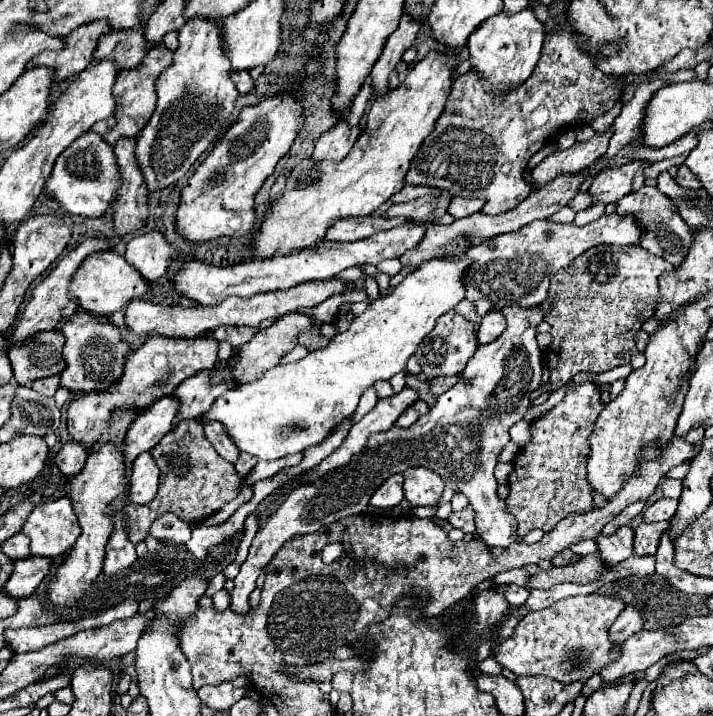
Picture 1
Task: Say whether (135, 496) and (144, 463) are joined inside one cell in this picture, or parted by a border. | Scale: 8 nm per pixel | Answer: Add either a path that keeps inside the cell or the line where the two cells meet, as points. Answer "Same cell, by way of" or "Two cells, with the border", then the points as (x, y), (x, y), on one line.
Same cell, by way of (142, 498)

